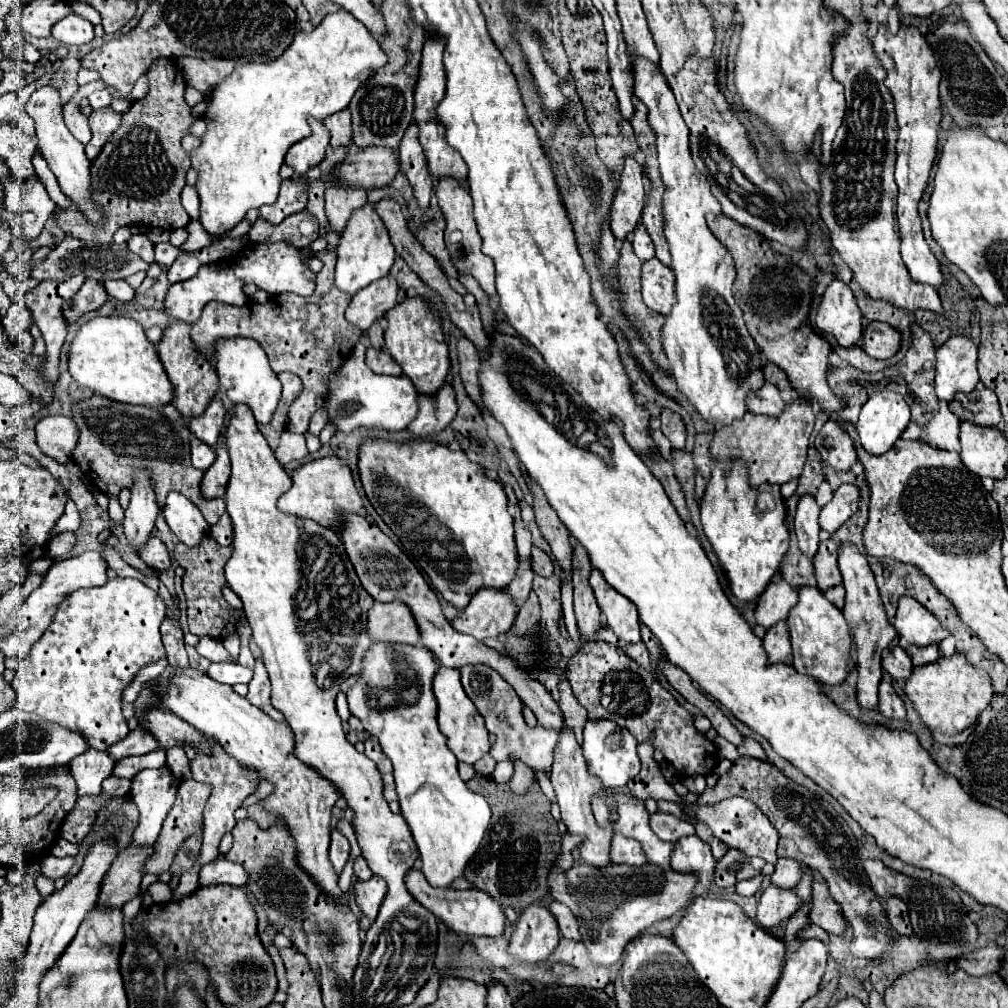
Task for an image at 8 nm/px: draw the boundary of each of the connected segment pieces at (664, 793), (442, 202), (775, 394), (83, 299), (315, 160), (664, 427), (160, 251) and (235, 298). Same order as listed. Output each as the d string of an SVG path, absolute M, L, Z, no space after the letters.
M643 742L643 744L639 744L637 752L639 752L639 760L641 760L641 772L627 784L631 794L637 796L639 800L653 798L653 800L667 800L667 802L675 802L679 806L687 806L683 802L683 798L663 778L659 764L653 760L653 746L649 742Z
M447 178L447 180L441 180L441 184L435 188L435 196L439 200L439 206L441 206L445 222L447 222L445 244L447 244L447 250L449 250L449 256L451 256L451 262L453 262L457 274L473 276L479 282L483 292L487 292L489 296L495 296L495 268L493 268L493 260L481 252L481 236L477 232L477 224L475 224L475 216L473 216L473 200L471 200L469 192L465 190L465 186Z
M765 382L761 392L747 398L747 408L753 414L765 414L765 416L779 416L785 410L785 402L779 396L779 390Z
M85 278L81 290L63 306L63 314L65 314L67 322L75 322L79 316L87 314L89 310L97 310L99 306L103 306L107 302L107 298L109 298L109 294L105 292L103 282Z
M309 120L309 124L313 134L293 144L285 156L285 164L301 176L305 176L309 168L319 166L329 148L329 130L319 120Z
M671 410L661 412L661 432L669 438L673 450L679 450L685 444L685 426L679 414L673 414Z
M157 244L155 246L155 262L161 266L171 266L175 262L177 248L173 244Z
M287 242L249 244L239 256L223 260L219 264L201 266L193 278L173 284L165 298L167 312L183 322L193 322L199 318L201 308L211 300L241 306L245 302L245 294L241 290L245 282L253 282L259 290L265 290L271 296L277 296L281 292L295 292L299 296L309 296L315 290L315 274L303 264L303 256L313 254L307 250L297 250Z

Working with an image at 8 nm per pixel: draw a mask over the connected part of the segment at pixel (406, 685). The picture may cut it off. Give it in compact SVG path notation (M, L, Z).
M371 644L363 658L361 680L347 690L347 702L349 712L363 722L367 732L379 738L383 752L393 762L401 814L417 844L419 858L423 862L421 872L425 874L431 886L449 888L453 880L463 876L469 860L479 850L481 840L491 822L491 808L479 792L469 790L467 784L459 778L457 758L447 748L447 736L437 726L437 702L431 690L435 670L437 660L427 648L407 644Z

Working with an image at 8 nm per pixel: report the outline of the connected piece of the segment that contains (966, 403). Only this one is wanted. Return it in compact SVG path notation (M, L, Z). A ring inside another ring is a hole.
M979 386L969 394L957 392L953 402L949 404L949 410L959 420L969 420L977 426L999 428L999 424L1003 420L995 392L985 388L985 386Z

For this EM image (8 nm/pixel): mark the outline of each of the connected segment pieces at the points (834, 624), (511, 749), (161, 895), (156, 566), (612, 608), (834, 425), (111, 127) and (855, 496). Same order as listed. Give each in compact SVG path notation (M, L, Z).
M799 586L797 594L799 594L799 600L791 608L785 620L789 624L789 636L791 636L791 646L793 646L791 666L799 674L813 676L815 680L823 684L835 686L835 684L845 682L847 674L855 666L855 658L851 656L853 640L851 640L851 630L849 630L847 620L843 618L841 610L837 610L823 596L821 590L813 586Z
M471 664L461 668L461 684L465 688L465 694L471 698L471 702L477 706L479 714L485 718L485 726L491 734L495 734L495 744L491 748L491 756L501 760L523 760L533 770L549 770L553 764L553 748L557 744L557 734L553 730L545 728L529 728L521 716L521 700L513 692L513 688L501 678L501 674L485 664Z
M153 882L153 884L149 884L147 892L153 898L153 902L157 902L157 904L163 904L163 902L171 900L171 890L169 890L169 886L165 882Z
M151 536L139 548L139 558L143 558L143 562L147 566L151 566L153 570L167 570L169 564L171 564L171 556L169 556L165 544L159 538L155 538L155 536Z
M593 570L589 584L595 592L597 604L605 616L605 624L609 630L615 632L617 638L625 640L625 642L639 642L639 616L637 616L637 608L633 602L629 602L625 596L621 596L617 590L609 588L609 584L605 582L605 578L601 576L601 572Z
M827 420L827 424L821 428L815 438L815 448L821 462L837 472L847 472L857 462L853 440L835 420Z
M105 107L93 110L88 120L92 138L89 144L85 146L85 154L93 162L97 158L97 154L101 152L101 148L105 146L105 142L109 140L109 136L121 125L122 115L111 107Z
M841 484L835 490L831 502L827 502L821 508L821 514L819 514L821 528L827 532L835 532L847 518L855 514L857 502L859 502L859 488L853 484Z

